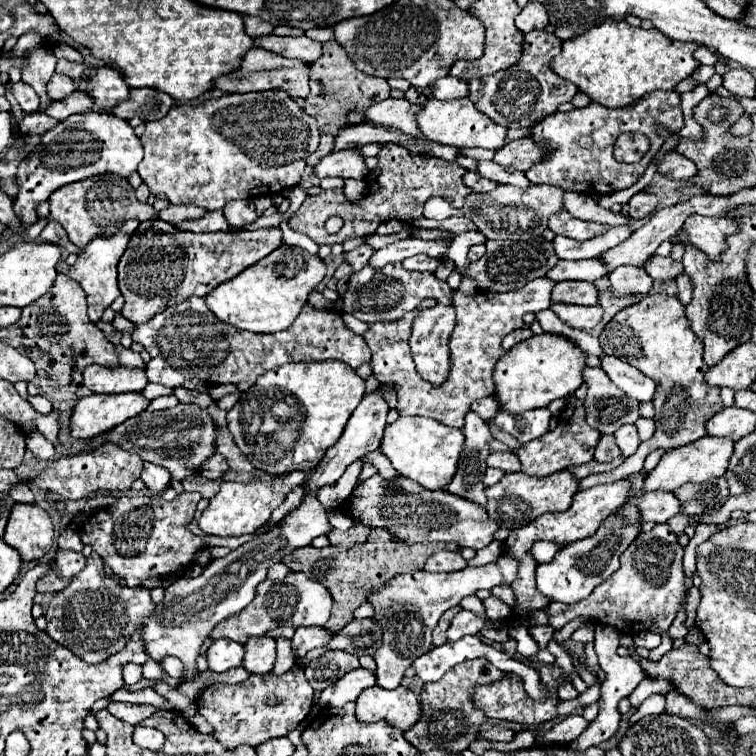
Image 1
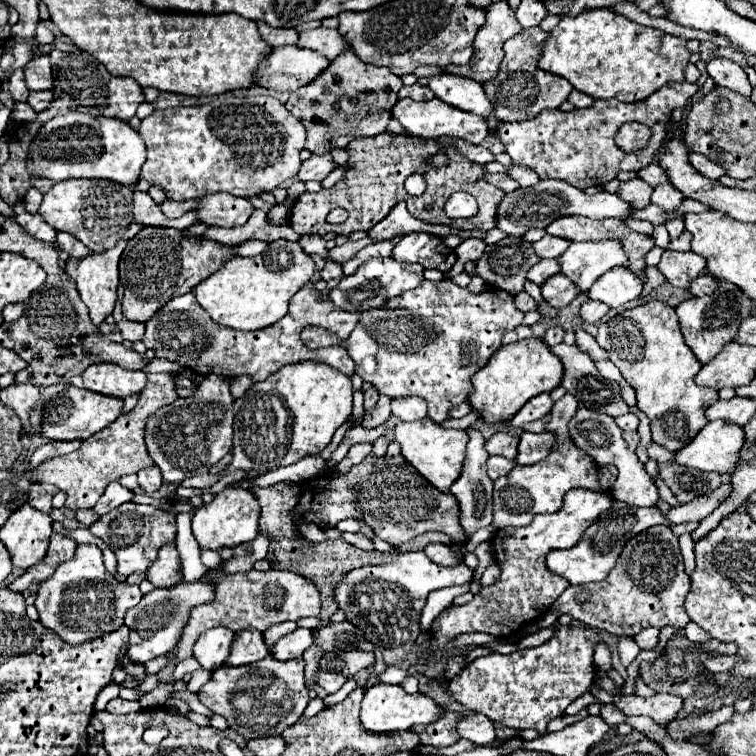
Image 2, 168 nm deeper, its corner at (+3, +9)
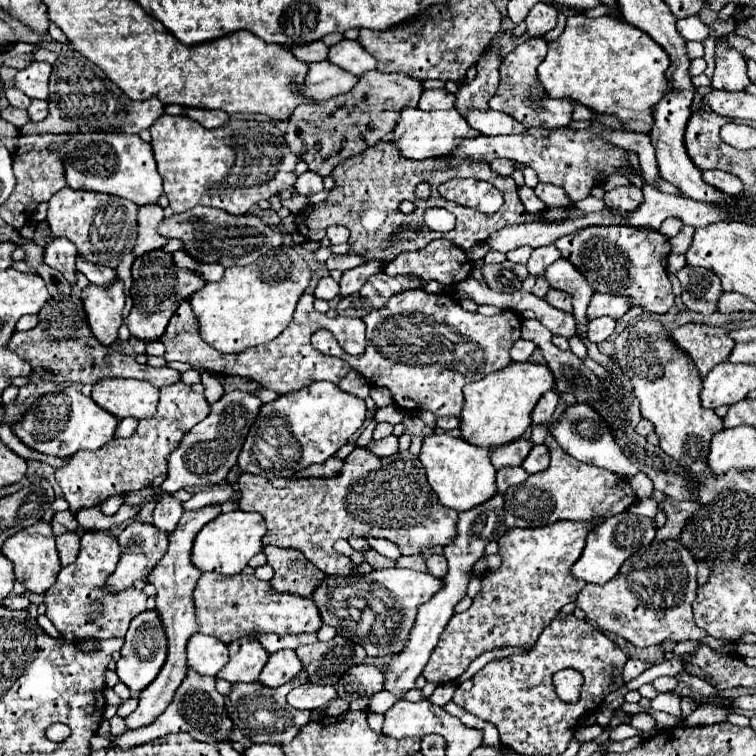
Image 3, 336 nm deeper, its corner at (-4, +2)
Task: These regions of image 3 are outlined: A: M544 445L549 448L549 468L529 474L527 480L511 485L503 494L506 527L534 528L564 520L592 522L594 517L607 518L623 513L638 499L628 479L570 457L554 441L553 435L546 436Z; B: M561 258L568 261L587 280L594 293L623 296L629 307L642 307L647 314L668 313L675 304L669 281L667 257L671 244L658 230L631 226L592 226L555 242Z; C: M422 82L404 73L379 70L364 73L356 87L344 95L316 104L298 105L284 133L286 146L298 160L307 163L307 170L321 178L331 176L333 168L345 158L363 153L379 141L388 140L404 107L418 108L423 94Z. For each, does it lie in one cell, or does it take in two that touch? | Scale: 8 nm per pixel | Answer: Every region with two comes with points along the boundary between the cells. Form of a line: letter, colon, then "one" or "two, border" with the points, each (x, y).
A: one
B: one
C: one

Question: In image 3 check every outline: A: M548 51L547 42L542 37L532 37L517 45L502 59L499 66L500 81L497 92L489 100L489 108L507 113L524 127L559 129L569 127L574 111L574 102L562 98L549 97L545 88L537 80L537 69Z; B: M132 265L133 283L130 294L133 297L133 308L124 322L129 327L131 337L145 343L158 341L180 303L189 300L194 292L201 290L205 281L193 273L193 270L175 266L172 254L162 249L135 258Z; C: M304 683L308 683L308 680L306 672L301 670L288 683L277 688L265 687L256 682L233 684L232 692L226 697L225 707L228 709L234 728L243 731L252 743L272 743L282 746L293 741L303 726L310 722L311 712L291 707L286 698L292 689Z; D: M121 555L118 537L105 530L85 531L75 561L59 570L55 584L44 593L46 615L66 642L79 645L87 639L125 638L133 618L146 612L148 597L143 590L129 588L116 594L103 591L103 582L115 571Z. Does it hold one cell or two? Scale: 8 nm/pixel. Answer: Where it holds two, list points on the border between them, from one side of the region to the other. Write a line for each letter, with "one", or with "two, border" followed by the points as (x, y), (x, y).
A: one
B: one
C: one
D: one

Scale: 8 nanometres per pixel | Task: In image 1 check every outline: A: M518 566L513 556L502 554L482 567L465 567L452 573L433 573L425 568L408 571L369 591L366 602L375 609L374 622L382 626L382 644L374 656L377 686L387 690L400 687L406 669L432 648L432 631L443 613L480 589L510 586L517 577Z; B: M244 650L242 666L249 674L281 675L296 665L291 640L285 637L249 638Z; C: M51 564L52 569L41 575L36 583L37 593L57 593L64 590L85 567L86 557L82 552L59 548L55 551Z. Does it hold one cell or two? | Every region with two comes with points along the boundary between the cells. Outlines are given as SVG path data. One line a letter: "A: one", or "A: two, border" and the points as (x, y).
A: one
B: two, border (276, 640), (275, 658), (269, 672), (270, 674)
C: one

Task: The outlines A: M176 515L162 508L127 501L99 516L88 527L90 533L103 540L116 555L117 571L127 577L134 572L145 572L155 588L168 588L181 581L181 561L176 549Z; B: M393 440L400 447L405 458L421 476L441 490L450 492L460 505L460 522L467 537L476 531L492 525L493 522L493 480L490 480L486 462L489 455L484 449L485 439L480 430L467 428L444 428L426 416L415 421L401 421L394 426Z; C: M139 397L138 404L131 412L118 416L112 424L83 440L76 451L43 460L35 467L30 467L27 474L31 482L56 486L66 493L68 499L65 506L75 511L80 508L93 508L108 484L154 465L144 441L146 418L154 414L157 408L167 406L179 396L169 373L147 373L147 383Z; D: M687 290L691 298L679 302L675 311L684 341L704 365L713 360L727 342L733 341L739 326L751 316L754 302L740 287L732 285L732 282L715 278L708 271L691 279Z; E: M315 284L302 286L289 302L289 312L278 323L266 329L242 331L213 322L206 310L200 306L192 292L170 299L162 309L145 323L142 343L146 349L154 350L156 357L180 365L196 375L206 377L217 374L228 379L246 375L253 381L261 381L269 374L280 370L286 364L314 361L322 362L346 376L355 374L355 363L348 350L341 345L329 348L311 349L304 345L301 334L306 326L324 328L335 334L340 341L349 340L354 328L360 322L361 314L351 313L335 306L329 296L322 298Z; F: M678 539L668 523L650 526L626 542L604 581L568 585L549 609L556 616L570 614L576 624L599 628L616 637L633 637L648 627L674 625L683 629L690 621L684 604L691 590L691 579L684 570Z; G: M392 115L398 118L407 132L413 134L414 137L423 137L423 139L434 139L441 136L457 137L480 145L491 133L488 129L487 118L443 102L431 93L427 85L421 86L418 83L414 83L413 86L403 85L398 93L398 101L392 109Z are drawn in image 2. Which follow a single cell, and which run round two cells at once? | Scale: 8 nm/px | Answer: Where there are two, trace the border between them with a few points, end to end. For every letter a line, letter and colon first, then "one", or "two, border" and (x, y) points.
A: two, border (174, 543), (170, 542), (164, 545), (157, 552), (155, 559), (145, 572)
B: two, border (466, 429), (468, 440), (465, 456), (457, 477), (449, 488), (450, 491)
C: one
D: two, border (715, 278), (716, 287), (711, 293), (691, 297)
E: one
F: one
G: two, border (435, 97), (426, 100), (416, 100), (406, 96), (398, 100)

